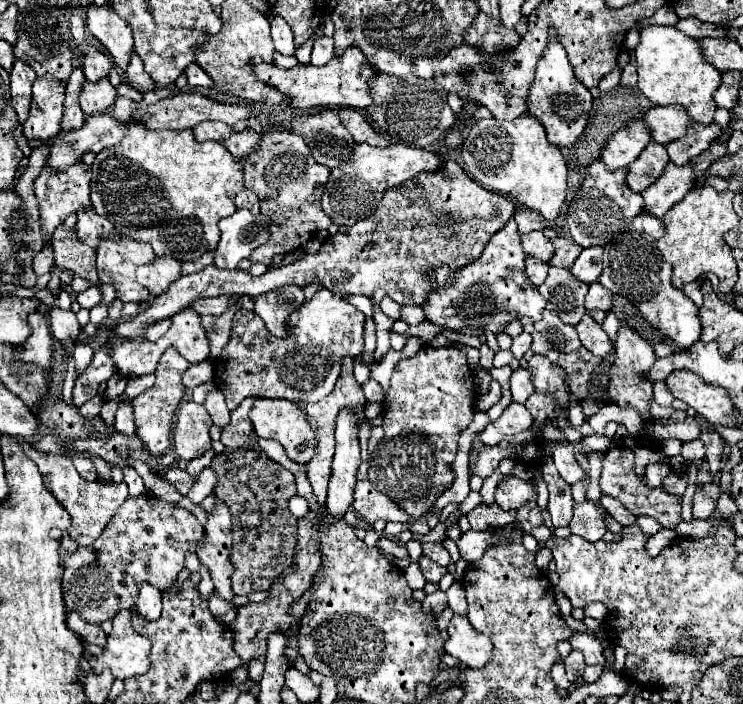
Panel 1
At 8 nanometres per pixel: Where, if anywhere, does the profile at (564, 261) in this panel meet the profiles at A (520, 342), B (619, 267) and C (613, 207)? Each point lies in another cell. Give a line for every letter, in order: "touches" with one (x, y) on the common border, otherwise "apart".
A: apart
B: apart
C: touches (576, 243)

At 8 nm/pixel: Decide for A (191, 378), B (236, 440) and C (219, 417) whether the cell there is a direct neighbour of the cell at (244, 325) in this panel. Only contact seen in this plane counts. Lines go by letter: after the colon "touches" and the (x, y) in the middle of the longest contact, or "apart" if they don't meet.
A: touches (213, 368)
B: touches (243, 400)
C: touches (224, 397)

